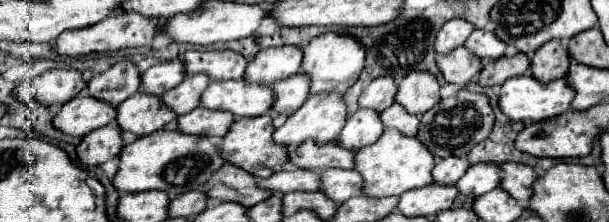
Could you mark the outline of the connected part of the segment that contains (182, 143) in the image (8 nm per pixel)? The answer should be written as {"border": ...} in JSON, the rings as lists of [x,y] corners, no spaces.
{"border":[[[158,130],[126,144],[120,154],[120,170],[112,180],[120,192],[164,190],[176,198],[190,190],[204,190],[204,184],[224,166],[218,146],[210,136],[184,134],[180,130]]]}

